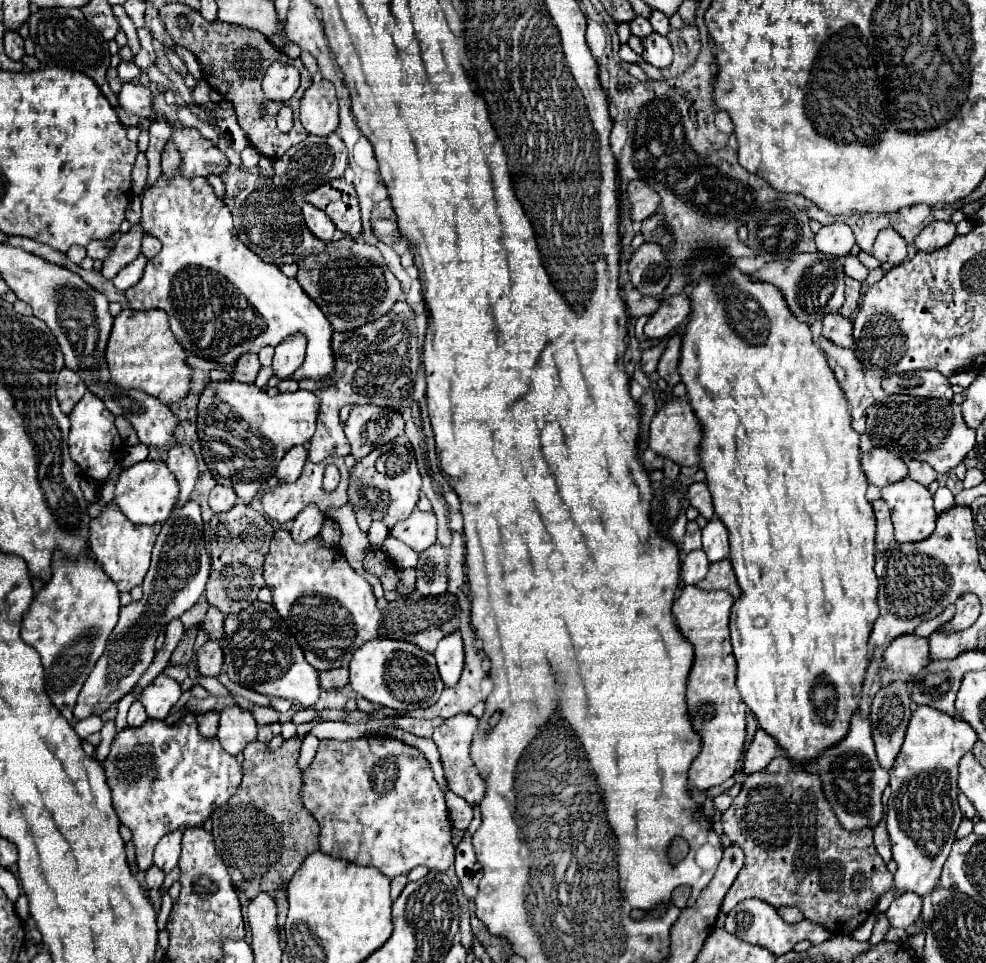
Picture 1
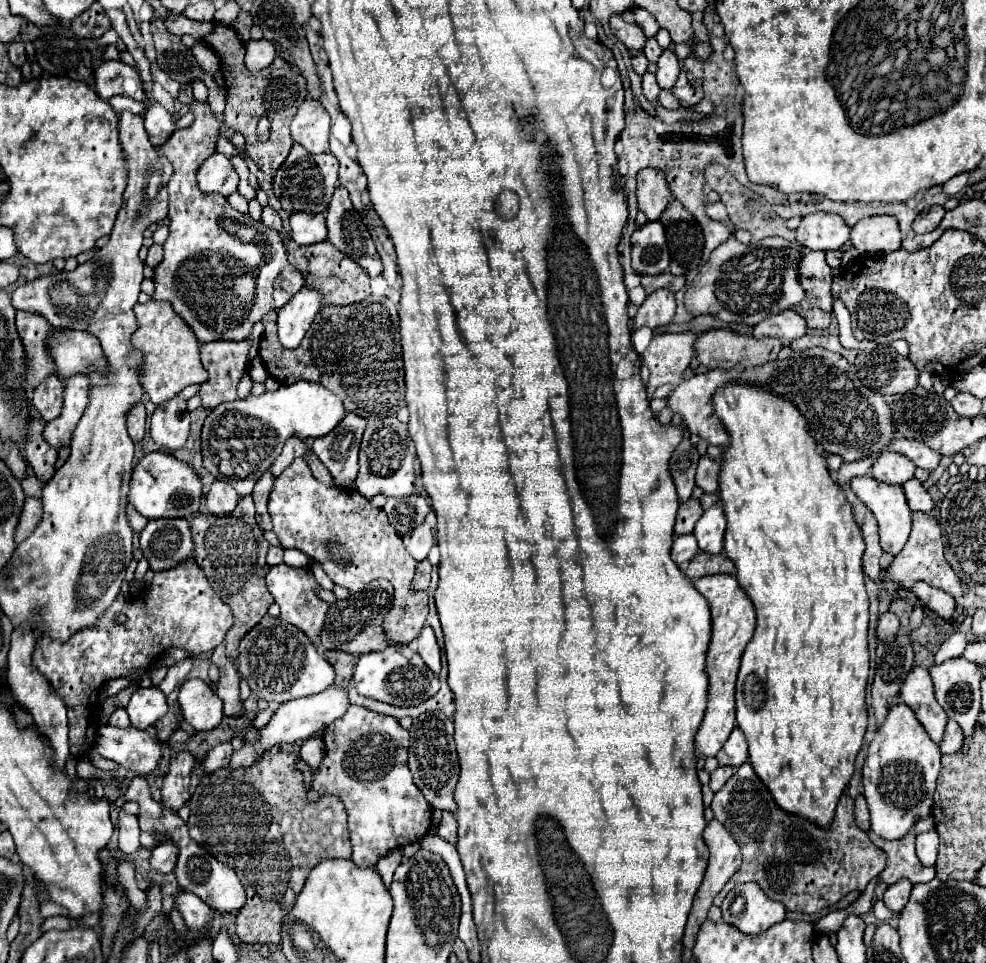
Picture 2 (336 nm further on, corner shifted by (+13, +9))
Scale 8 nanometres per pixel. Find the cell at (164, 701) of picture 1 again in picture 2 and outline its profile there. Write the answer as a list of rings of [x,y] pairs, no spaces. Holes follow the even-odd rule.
[[[157,686],[139,688],[127,704],[127,714],[131,718],[131,724],[141,730],[161,720],[167,714],[167,710],[169,710],[167,696]]]

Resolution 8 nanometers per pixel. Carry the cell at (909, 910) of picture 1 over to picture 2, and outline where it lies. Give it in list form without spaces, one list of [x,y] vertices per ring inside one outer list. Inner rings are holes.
[[[905,878],[899,880],[899,882],[895,882],[895,884],[891,884],[891,886],[887,886],[887,890],[885,890],[885,894],[883,894],[885,906],[887,906],[891,912],[899,914],[899,912],[903,910],[903,906],[907,904],[907,900],[909,900],[911,888],[913,888],[913,884],[911,884],[909,880],[905,880]]]

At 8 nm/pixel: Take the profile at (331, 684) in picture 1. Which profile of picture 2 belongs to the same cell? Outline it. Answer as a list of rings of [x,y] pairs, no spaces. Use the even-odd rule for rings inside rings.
[[[327,650],[323,656],[335,668],[335,674],[337,674],[335,676],[335,686],[337,688],[347,688],[351,676],[353,676],[353,666],[355,666],[357,656],[341,652],[341,650]]]

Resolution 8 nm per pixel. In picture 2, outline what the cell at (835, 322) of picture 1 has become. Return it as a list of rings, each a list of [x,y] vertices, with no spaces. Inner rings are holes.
[[[795,310],[783,312],[779,316],[771,316],[757,324],[753,330],[755,338],[779,338],[783,344],[791,344],[793,340],[807,334],[807,322]]]

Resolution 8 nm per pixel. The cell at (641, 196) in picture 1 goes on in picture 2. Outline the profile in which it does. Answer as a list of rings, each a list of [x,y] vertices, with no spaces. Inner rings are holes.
[[[645,168],[637,174],[637,204],[639,210],[645,212],[647,220],[653,222],[661,216],[661,212],[669,204],[669,188],[663,172]]]

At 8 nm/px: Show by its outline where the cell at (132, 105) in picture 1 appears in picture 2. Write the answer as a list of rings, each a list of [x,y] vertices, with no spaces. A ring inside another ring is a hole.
[[[149,100],[143,120],[145,120],[145,130],[149,134],[151,144],[163,144],[163,140],[167,140],[167,136],[175,132],[173,116],[155,100]]]

